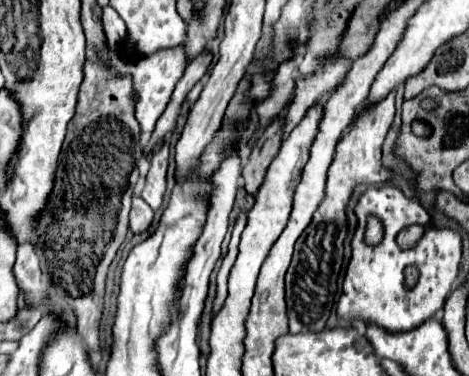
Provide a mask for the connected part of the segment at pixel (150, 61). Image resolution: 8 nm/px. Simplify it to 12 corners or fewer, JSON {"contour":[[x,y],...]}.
{"contour":[[183,47],[124,61],[98,55],[133,75],[135,117],[151,133],[189,65]]}

